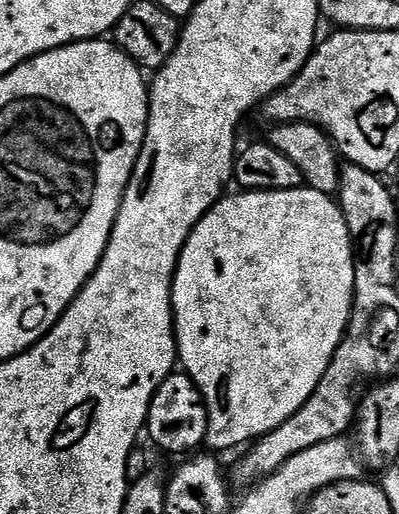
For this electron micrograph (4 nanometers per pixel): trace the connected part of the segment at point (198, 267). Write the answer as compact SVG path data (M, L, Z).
M304 186L304 187L302 187L302 188L294 188L294 189L293 189L293 190L281 190L281 191L280 191L280 192L244 192L244 191L240 191L240 192L239 192L239 193L238 193L238 195L239 195L239 196L231 196L231 195L232 195L232 194L227 194L227 195L224 195L224 197L223 197L223 199L222 199L222 200L220 200L220 201L219 201L219 203L218 203L218 204L215 204L215 205L213 205L213 207L212 207L212 208L210 208L210 209L209 209L209 210L208 210L208 212L206 212L206 213L205 213L205 215L204 215L204 216L203 216L203 217L202 217L202 218L201 218L201 222L197 222L197 226L196 226L196 227L195 227L195 228L194 228L194 229L193 229L193 231L192 231L192 232L191 232L191 236L190 236L190 237L189 237L189 238L188 238L188 239L187 239L187 244L186 244L186 245L185 245L185 246L184 246L184 247L183 247L183 253L181 253L181 254L180 254L180 255L179 255L179 264L178 264L178 266L177 266L177 267L175 267L175 283L174 283L174 284L172 284L172 286L171 286L171 307L172 307L172 309L173 309L173 315L174 315L174 317L175 317L175 343L176 343L176 345L177 345L177 360L178 360L178 363L179 363L179 364L180 364L180 365L181 365L181 368L182 368L182 371L183 371L183 372L184 372L184 373L185 373L185 374L186 374L186 376L188 376L188 377L189 377L189 378L190 378L190 380L191 380L191 381L192 381L192 382L193 382L193 383L195 383L195 385L197 385L197 387L199 387L199 392L200 392L200 394L202 394L202 396L203 396L203 401L204 401L204 402L205 402L205 406L206 406L206 407L207 407L207 439L206 439L206 441L205 441L205 444L206 444L206 447L208 447L208 446L209 446L209 447L211 447L211 448L216 448L216 450L215 450L215 449L211 449L211 450L214 450L214 451L215 451L215 452L216 452L216 453L219 453L219 452L223 452L223 451L225 451L225 450L226 450L226 448L239 448L239 447L240 447L240 448L239 448L239 449L242 449L242 448L243 448L243 447L244 447L244 446L247 446L247 445L250 445L250 444L251 444L251 443L252 443L252 442L254 442L254 441L256 441L256 440L258 440L258 439L259 439L259 437L260 437L260 436L267 436L267 435L269 435L269 434L270 434L270 433L271 433L271 432L272 432L272 431L273 431L273 430L277 430L277 426L281 426L281 422L285 422L285 421L286 421L286 420L288 420L288 418L290 418L290 417L291 417L291 416L292 416L292 415L293 415L293 414L297 414L297 410L301 410L301 406L305 406L305 402L309 402L309 398L310 398L310 397L311 397L311 395L312 395L312 394L313 394L313 390L317 390L317 386L318 386L318 385L319 385L319 383L320 383L320 382L321 382L321 378L322 378L322 377L323 377L323 375L324 375L324 374L325 374L325 370L329 370L329 362L330 362L330 361L331 361L331 359L332 359L332 358L333 358L333 354L334 354L334 353L335 353L335 351L337 351L337 349L339 349L339 344L340 344L340 343L341 343L341 341L343 341L343 336L344 336L344 334L346 334L346 332L347 332L347 325L348 325L348 324L350 324L350 323L351 323L351 307L352 307L352 306L353 306L353 298L354 298L354 297L355 297L355 245L354 245L354 243L353 243L353 241L352 241L352 238L351 238L351 231L350 231L350 230L349 230L349 226L345 226L345 218L344 218L344 217L343 217L343 215L342 215L342 214L341 214L341 210L340 210L340 209L339 209L339 206L338 206L338 203L336 203L336 201L335 201L335 200L334 200L334 199L332 199L332 197L330 197L330 196L326 196L326 195L325 195L325 194L321 194L321 193L320 193L320 192L318 192L318 191L317 191L317 190L313 190L313 189L312 189L312 188L309 188L309 187L306 187L306 186Z

